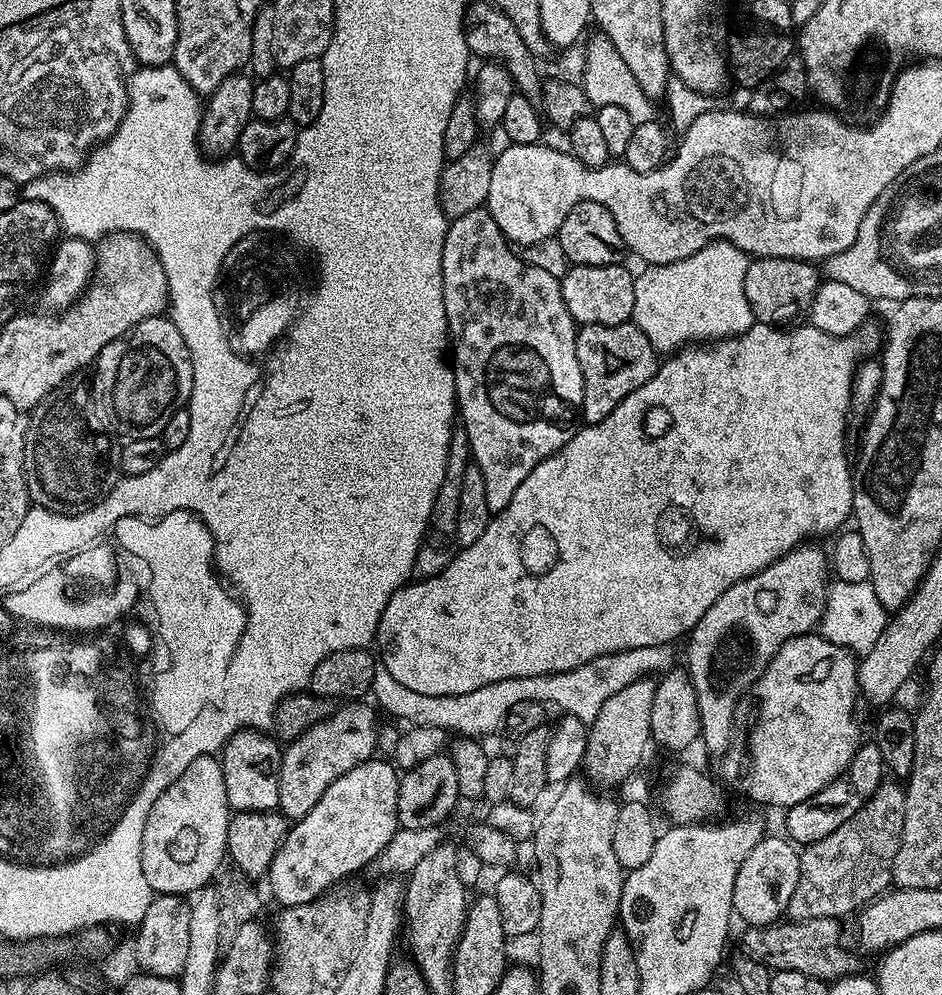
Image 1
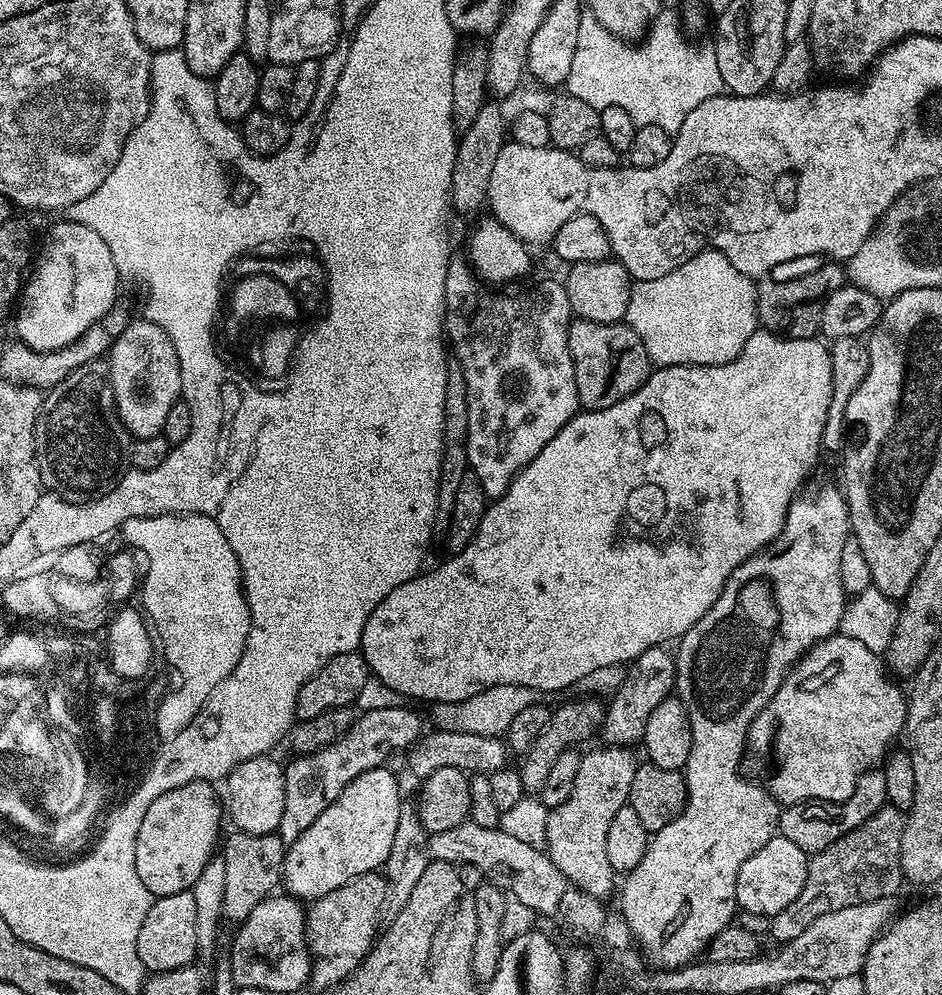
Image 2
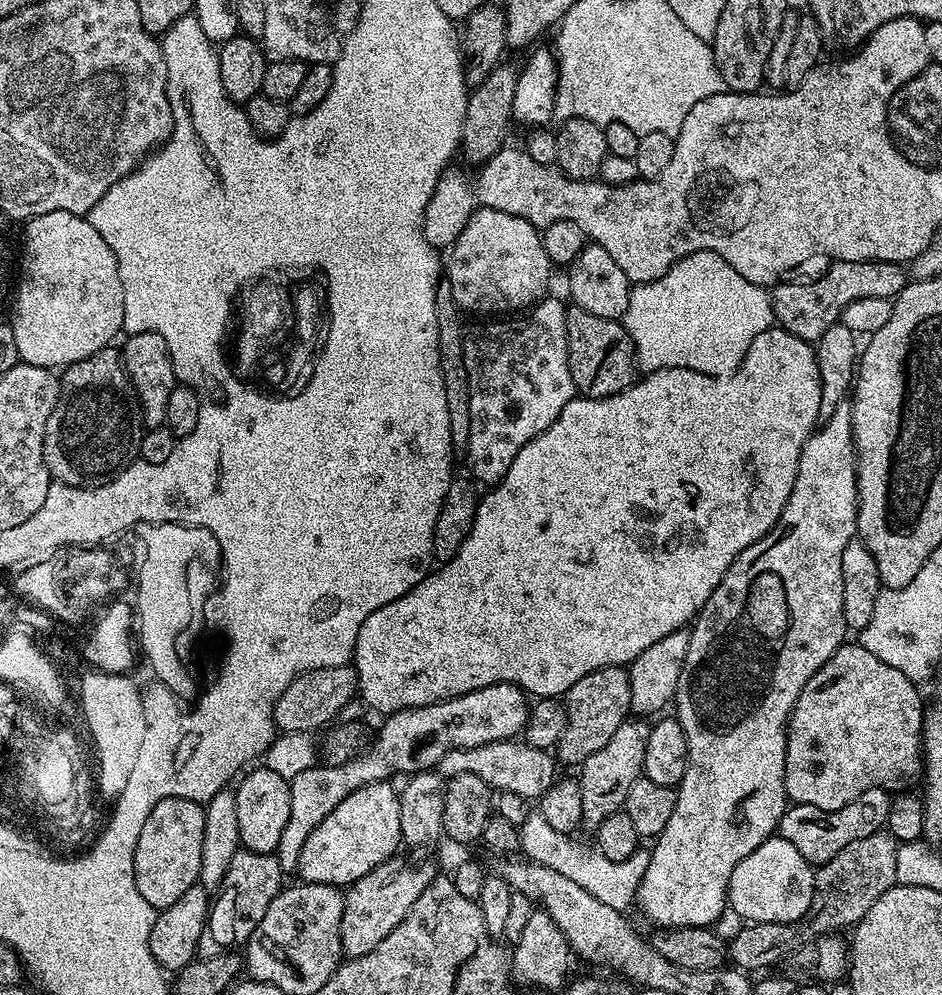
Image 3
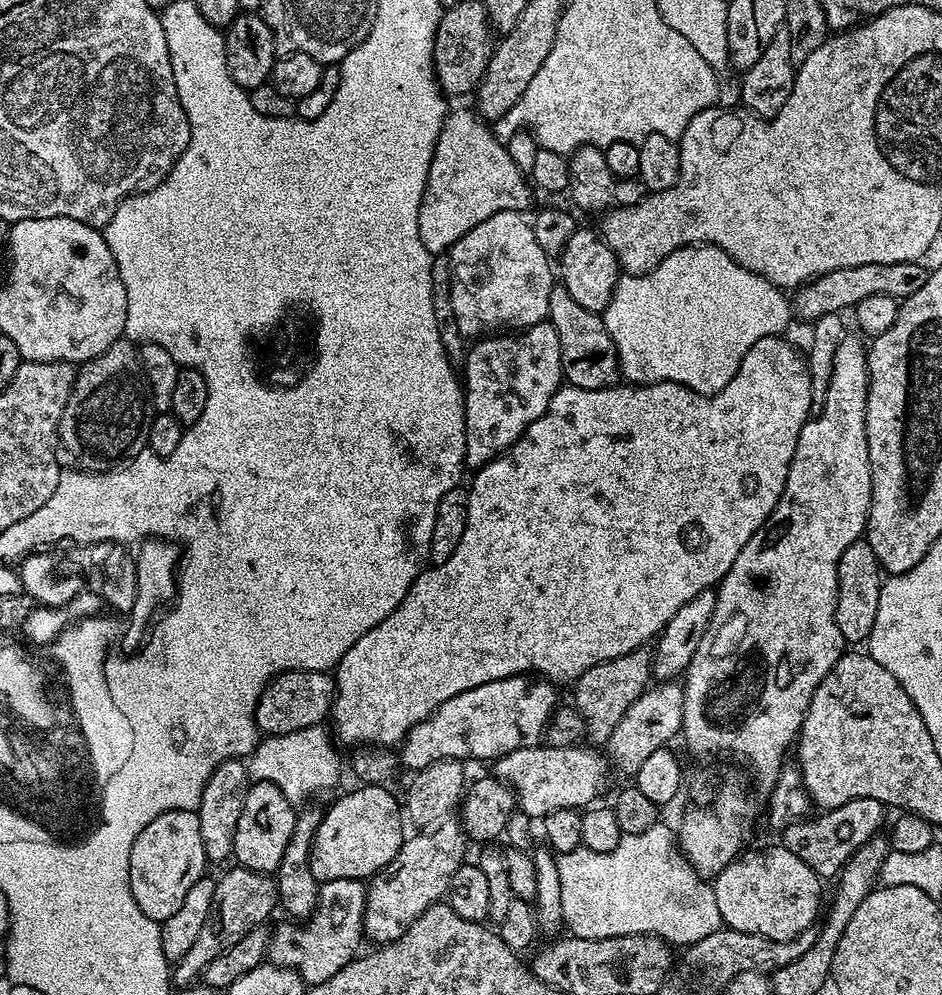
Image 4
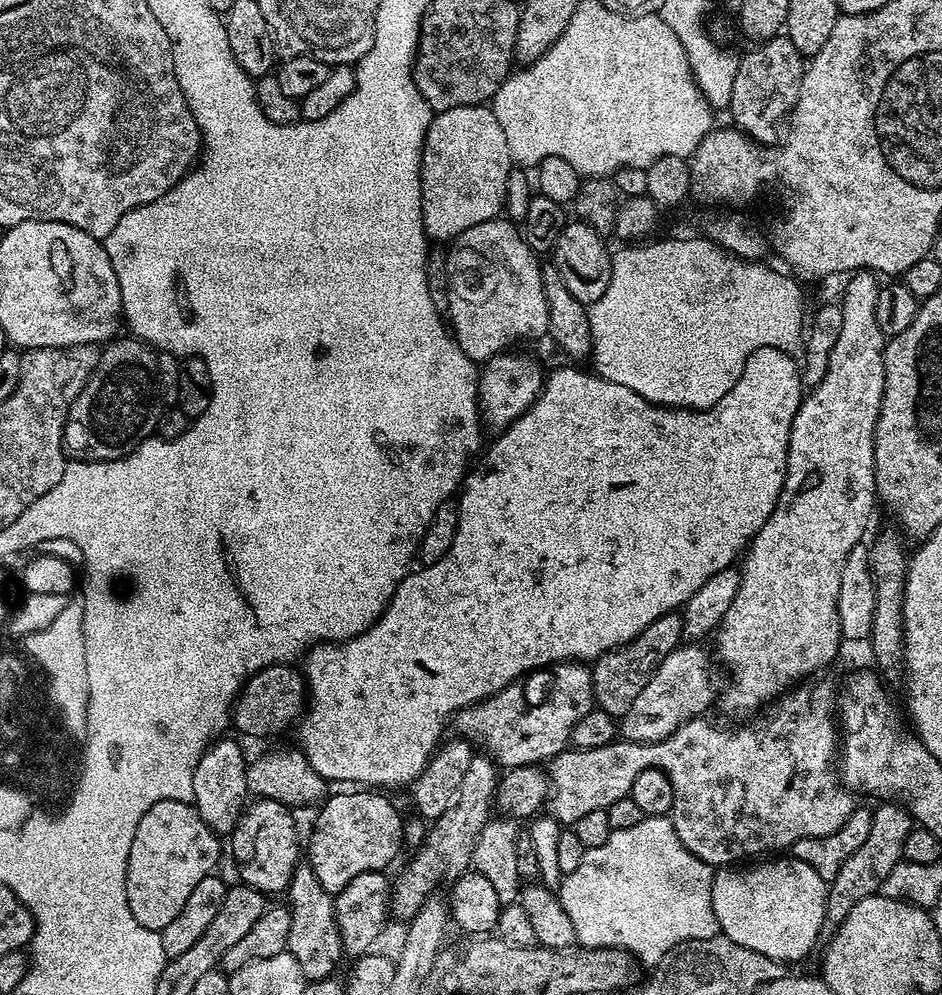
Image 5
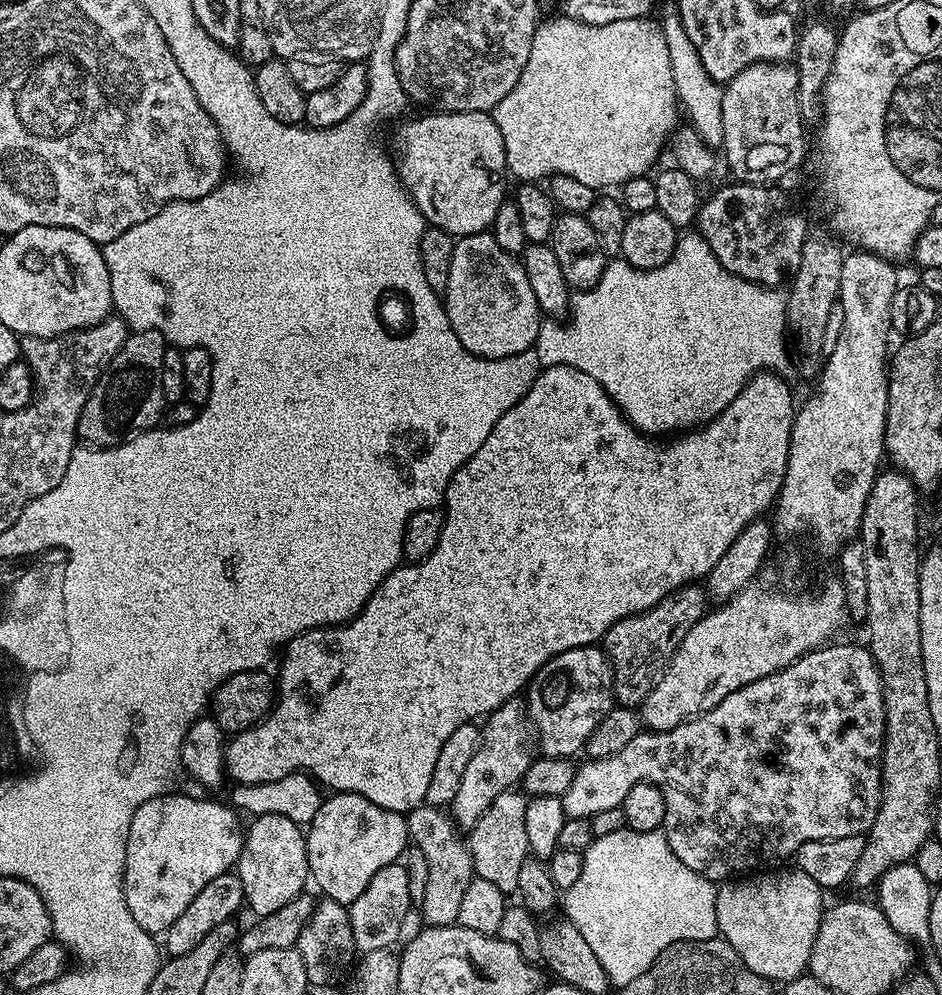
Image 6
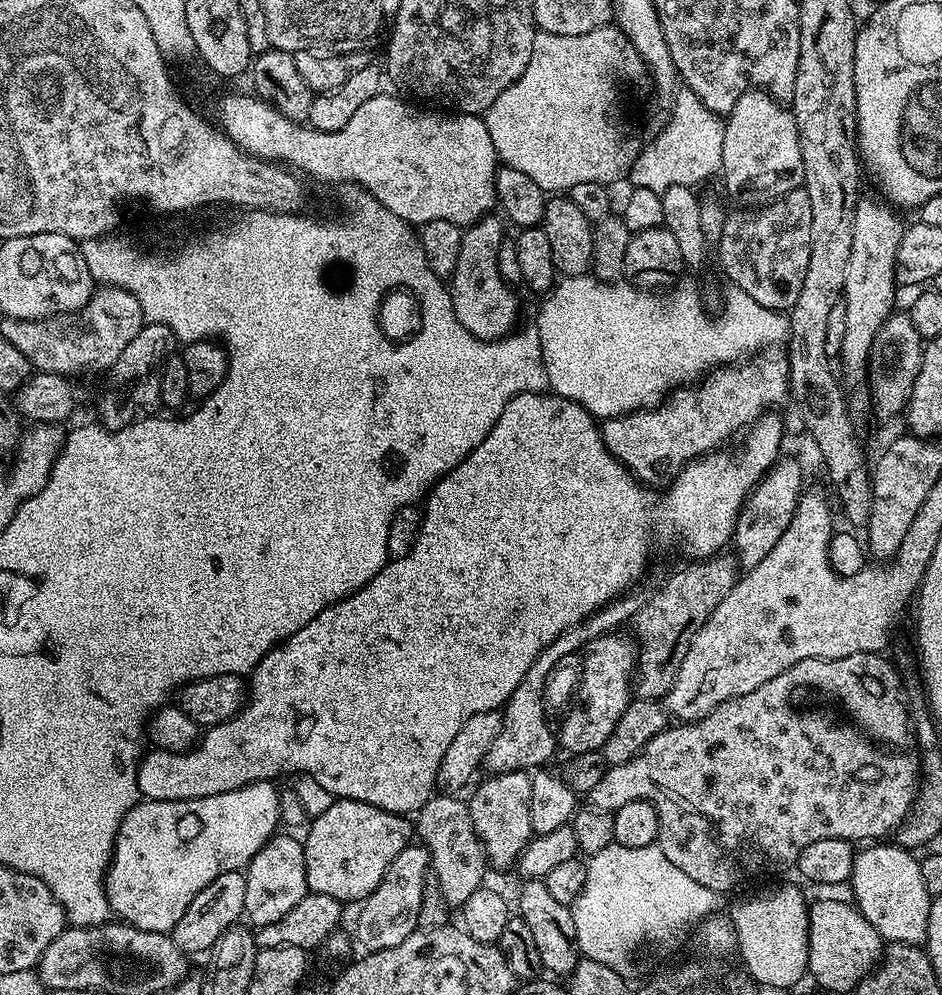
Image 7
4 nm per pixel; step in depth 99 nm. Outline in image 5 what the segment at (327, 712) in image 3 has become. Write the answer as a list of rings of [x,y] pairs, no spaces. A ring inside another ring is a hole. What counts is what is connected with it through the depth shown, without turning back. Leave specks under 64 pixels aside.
[[[291,663],[266,666],[261,672],[248,677],[232,705],[231,723],[244,736],[276,736],[295,725],[306,711],[306,681],[299,671],[292,669]]]

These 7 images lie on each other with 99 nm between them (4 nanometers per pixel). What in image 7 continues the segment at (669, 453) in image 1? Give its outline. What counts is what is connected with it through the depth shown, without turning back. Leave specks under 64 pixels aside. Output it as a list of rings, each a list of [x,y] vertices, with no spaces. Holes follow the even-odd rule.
[[[547,391],[543,392],[523,392],[518,394],[506,406],[506,410],[502,410],[502,414],[498,418],[498,422],[494,422],[494,426],[490,430],[490,434],[486,434],[486,438],[482,438],[482,442],[478,442],[478,446],[473,450],[470,455],[460,463],[454,470],[450,470],[437,484],[432,485],[426,499],[422,504],[422,519],[420,521],[420,533],[414,542],[414,546],[410,550],[410,554],[406,554],[406,558],[398,558],[397,560],[389,559],[385,564],[384,569],[378,574],[374,574],[374,578],[370,578],[370,582],[366,582],[366,586],[362,586],[357,592],[351,592],[346,598],[342,598],[338,603],[331,604],[326,610],[322,610],[322,614],[318,614],[310,622],[306,622],[306,626],[302,626],[302,630],[298,630],[288,640],[271,648],[262,659],[256,663],[255,668],[250,673],[250,699],[245,703],[244,707],[232,717],[231,720],[224,720],[220,724],[213,724],[201,735],[198,746],[191,748],[188,752],[166,752],[163,750],[152,750],[152,753],[145,755],[141,759],[137,770],[136,777],[138,778],[138,790],[141,797],[145,800],[193,800],[194,798],[206,798],[214,794],[226,794],[230,790],[238,790],[247,784],[253,784],[259,780],[270,780],[273,782],[279,781],[279,776],[288,776],[291,772],[308,772],[308,776],[321,788],[324,792],[329,792],[329,797],[339,798],[341,800],[361,800],[370,806],[378,806],[387,812],[395,812],[397,814],[412,814],[422,807],[428,800],[429,796],[433,795],[436,788],[436,775],[438,774],[438,766],[442,762],[442,758],[446,755],[446,750],[450,747],[450,742],[454,742],[454,737],[458,735],[458,730],[462,730],[462,726],[466,722],[466,718],[470,718],[474,714],[482,714],[486,710],[500,710],[508,703],[510,694],[514,694],[514,690],[518,690],[518,682],[522,682],[522,678],[526,674],[526,670],[530,670],[532,663],[538,658],[538,654],[542,650],[546,650],[546,646],[550,646],[564,633],[568,628],[574,627],[576,624],[582,623],[587,616],[593,616],[599,608],[606,607],[607,604],[612,603],[614,600],[620,599],[621,596],[631,593],[632,588],[644,576],[644,571],[648,568],[648,559],[652,556],[652,551],[655,548],[677,548],[680,552],[685,552],[688,558],[695,558],[696,560],[707,560],[710,556],[723,553],[729,547],[732,535],[736,529],[738,522],[738,514],[742,510],[742,506],[748,501],[748,496],[752,489],[760,483],[760,479],[767,474],[777,460],[781,459],[782,452],[780,452],[780,443],[784,440],[784,424],[778,417],[774,416],[775,413],[768,412],[760,417],[755,424],[747,429],[743,437],[744,445],[741,446],[737,452],[724,452],[728,450],[717,450],[709,452],[708,455],[700,457],[698,460],[691,460],[687,466],[679,472],[676,479],[667,485],[664,497],[659,500],[655,496],[653,489],[649,485],[636,479],[633,473],[629,472],[615,456],[609,452],[606,442],[604,441],[601,429],[598,427],[597,417],[593,416],[579,400],[571,399],[567,396],[557,396],[549,394]]]

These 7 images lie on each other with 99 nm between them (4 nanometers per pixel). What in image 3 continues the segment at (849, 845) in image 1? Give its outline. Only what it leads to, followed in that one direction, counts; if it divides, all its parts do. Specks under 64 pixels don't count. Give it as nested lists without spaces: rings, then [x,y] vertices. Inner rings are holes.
[[[881,830],[870,834],[870,838],[858,838],[858,842],[850,842],[850,846],[846,846],[846,850],[838,850],[838,854],[834,854],[834,858],[830,858],[830,862],[821,864],[815,869],[816,893],[812,899],[812,911],[808,913],[806,919],[794,924],[748,924],[728,944],[731,963],[741,970],[753,970],[752,968],[768,970],[771,969],[768,967],[772,964],[772,960],[768,956],[774,955],[775,952],[789,951],[788,953],[791,953],[817,936],[823,936],[833,930],[844,930],[840,928],[846,927],[845,929],[847,929],[849,926],[855,926],[864,917],[866,910],[870,910],[870,906],[874,906],[874,902],[878,902],[878,898],[882,898],[882,894],[886,894],[886,890],[890,890],[893,884],[897,883],[895,876],[897,847],[898,842],[891,833]]]

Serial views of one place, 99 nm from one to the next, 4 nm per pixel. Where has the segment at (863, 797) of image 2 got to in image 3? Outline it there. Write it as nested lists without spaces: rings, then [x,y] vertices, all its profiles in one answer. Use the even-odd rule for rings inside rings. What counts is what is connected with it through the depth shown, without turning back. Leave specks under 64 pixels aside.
[[[871,788],[858,794],[854,802],[842,806],[842,810],[827,812],[818,810],[818,806],[792,804],[784,809],[778,834],[790,842],[790,846],[795,846],[798,854],[802,854],[802,858],[806,858],[809,864],[819,866],[830,862],[838,850],[846,850],[850,842],[858,842],[858,838],[870,838],[870,834],[881,831],[888,823],[891,801],[892,796],[885,789]]]

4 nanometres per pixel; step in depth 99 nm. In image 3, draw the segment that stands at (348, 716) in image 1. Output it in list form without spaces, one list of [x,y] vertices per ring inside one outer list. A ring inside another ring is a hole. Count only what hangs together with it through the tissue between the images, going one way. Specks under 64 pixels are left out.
[[[495,684],[440,700],[437,704],[391,713],[360,756],[344,765],[321,763],[290,780],[290,819],[274,853],[280,868],[285,874],[296,872],[302,846],[306,846],[306,838],[314,834],[314,826],[319,826],[322,818],[326,818],[342,798],[354,794],[354,790],[391,781],[391,776],[400,776],[403,772],[415,774],[435,769],[444,755],[459,748],[486,746],[490,742],[519,737],[528,721],[529,707],[529,697],[519,684]]]

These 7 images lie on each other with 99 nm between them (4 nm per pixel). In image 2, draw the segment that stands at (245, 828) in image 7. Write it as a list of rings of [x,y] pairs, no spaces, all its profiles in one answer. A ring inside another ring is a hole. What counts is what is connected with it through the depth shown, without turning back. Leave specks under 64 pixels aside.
[[[206,780],[186,782],[186,786],[166,790],[166,794],[150,802],[150,810],[146,810],[142,826],[138,826],[136,869],[142,886],[146,886],[153,897],[192,889],[194,882],[198,882],[198,874],[206,870],[206,862],[210,862],[217,851],[222,836],[222,800],[212,788],[215,787]]]

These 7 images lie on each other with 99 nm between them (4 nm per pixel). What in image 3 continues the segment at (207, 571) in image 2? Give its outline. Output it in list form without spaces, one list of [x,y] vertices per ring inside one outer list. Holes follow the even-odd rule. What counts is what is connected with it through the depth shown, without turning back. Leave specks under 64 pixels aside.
[[[144,528],[144,544],[148,544],[148,564],[144,564],[146,580],[141,581],[140,605],[142,615],[142,635],[148,660],[154,663],[156,672],[168,680],[168,686],[177,696],[184,692],[192,692],[192,680],[188,680],[188,672],[180,668],[180,660],[176,660],[176,652],[172,652],[172,640],[176,640],[176,626],[185,627],[192,619],[192,608],[188,608],[188,588],[184,588],[184,564],[188,560],[196,560],[196,556],[212,556],[212,552],[220,552],[218,544],[212,544],[214,534],[210,530],[192,532],[192,528]],[[163,620],[176,620],[176,626],[152,628],[152,624],[160,624]]]

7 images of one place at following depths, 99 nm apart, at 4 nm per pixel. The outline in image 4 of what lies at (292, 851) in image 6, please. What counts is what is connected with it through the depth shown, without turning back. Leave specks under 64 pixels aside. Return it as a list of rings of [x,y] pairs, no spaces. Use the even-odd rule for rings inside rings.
[[[268,781],[253,783],[246,794],[246,806],[242,806],[242,818],[238,818],[238,830],[234,834],[232,856],[235,863],[255,872],[275,873],[282,862],[282,854],[286,854],[290,834],[294,834],[297,815],[294,804],[278,786]]]

